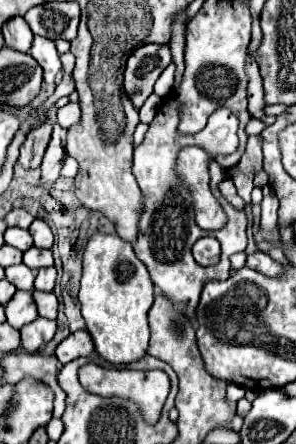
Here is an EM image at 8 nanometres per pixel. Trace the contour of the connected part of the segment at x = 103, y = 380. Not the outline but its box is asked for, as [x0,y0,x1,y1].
[79,364,169,424]

